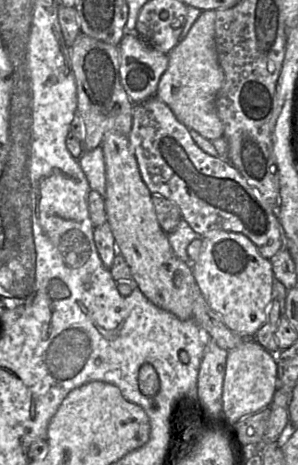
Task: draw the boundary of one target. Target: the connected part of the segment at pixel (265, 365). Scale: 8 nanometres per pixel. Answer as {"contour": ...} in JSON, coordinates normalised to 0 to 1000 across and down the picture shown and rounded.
{"contour":[[[852,727],[826,729],[795,748],[765,755],[745,847],[745,890],[789,912],[819,897],[903,875],[933,832],[926,761],[893,753]]]}

